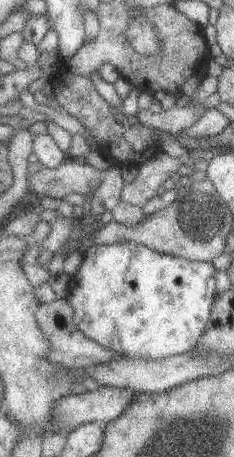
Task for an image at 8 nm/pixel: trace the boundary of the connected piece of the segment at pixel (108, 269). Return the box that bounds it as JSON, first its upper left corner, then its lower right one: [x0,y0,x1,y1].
[64,241,217,360]

